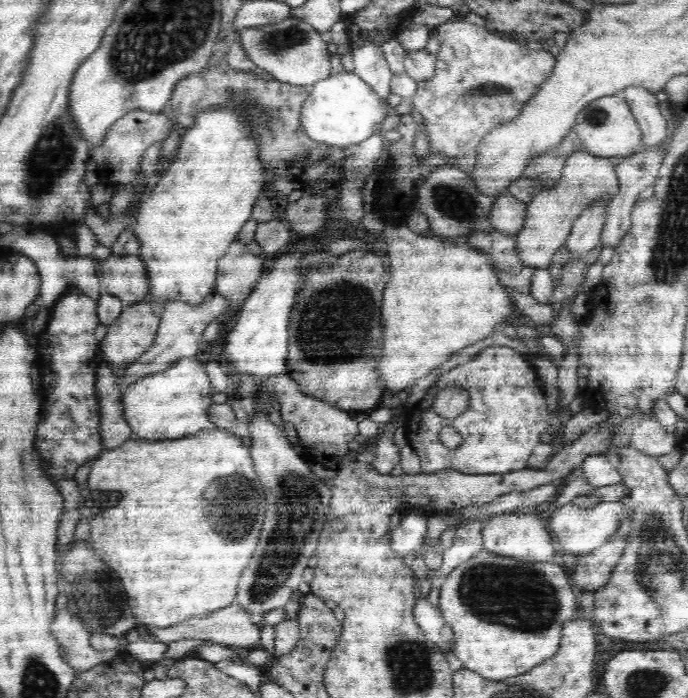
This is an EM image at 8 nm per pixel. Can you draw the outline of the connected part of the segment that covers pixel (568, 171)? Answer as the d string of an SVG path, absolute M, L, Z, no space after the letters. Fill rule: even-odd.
M585 150L568 156L558 182L551 189L540 191L527 204L524 226L516 234L518 257L524 267L548 268L554 261L554 256L564 248L576 218L590 208L592 202L619 193L620 181L614 169L616 161L610 157L593 156Z

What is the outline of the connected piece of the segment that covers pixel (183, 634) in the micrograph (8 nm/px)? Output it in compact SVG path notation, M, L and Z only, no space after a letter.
M234 602L230 606L215 610L209 615L198 615L184 619L178 624L167 628L157 628L154 626L141 626L147 638L169 645L180 639L200 639L204 643L212 642L224 644L229 647L248 650L257 647L261 639L261 630L258 625L252 622L252 616L238 603Z

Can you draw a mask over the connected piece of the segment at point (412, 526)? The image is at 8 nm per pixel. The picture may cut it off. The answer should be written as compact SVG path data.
M408 514L400 519L399 525L391 530L390 538L390 547L396 551L396 555L403 557L421 548L428 534L427 520L425 514Z

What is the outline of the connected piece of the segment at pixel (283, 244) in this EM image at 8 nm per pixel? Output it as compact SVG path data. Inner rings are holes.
M274 219L259 223L255 232L255 240L263 252L274 255L288 249L295 237L285 222Z

